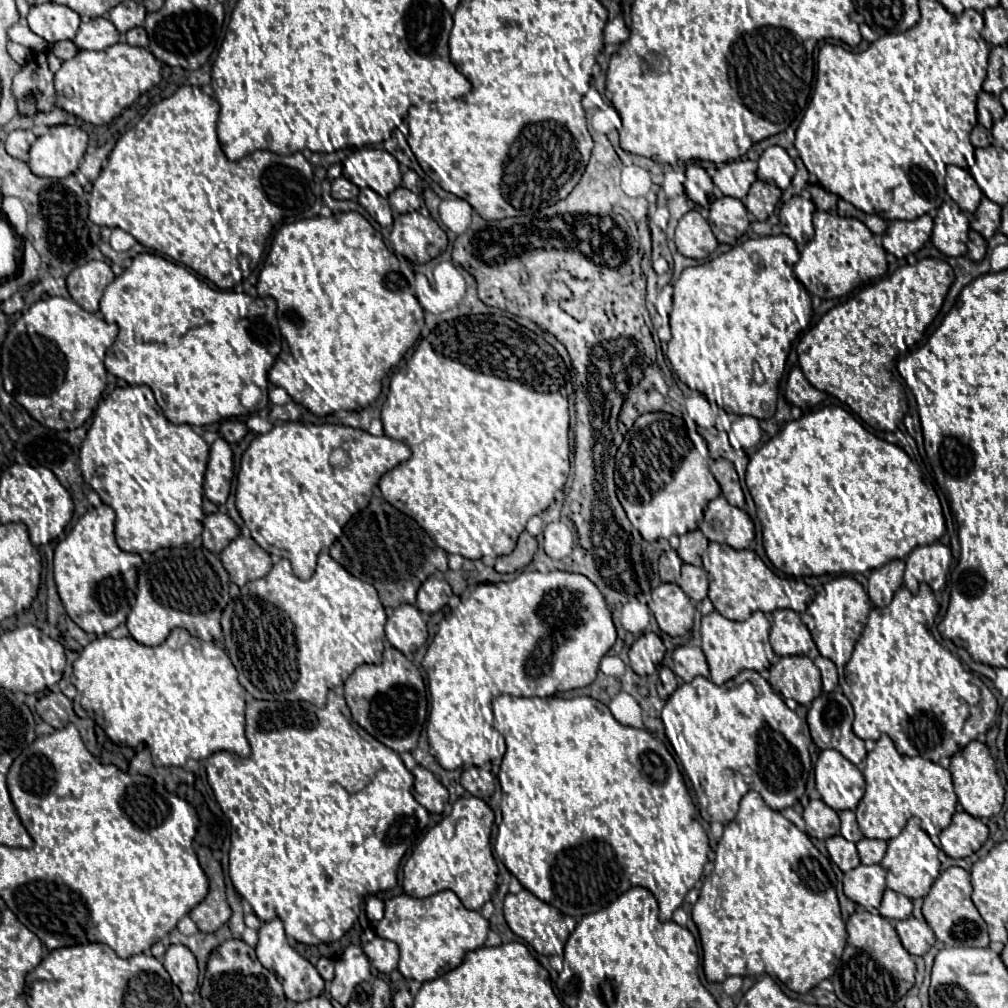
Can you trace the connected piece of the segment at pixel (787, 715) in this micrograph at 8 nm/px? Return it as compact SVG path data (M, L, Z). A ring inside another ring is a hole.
M744 670L736 676L736 680L724 682L722 686L716 686L704 676L680 684L662 708L662 722L666 736L696 790L700 814L706 822L732 822L736 818L738 804L748 790L756 790L772 810L794 806L804 794L810 774L810 754L808 744L800 734L802 720L756 670Z

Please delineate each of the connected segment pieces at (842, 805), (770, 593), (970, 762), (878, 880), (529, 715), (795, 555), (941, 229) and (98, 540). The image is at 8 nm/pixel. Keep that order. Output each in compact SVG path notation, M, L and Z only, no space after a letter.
M822 750L814 766L816 788L822 800L834 810L856 810L864 796L862 772L838 750Z
M710 542L704 554L704 568L710 576L708 598L712 600L714 608L728 620L746 620L756 610L764 614L790 608L804 612L811 599L812 592L804 581L777 576L752 550L734 550L732 546Z
M974 740L968 746L964 746L962 750L958 750L958 754L954 754L950 760L952 760L952 764L950 764L952 782L956 788L958 802L964 806L964 810L976 818L996 816L1004 804L1004 788L1000 784L1000 778L996 774L996 766L994 766L994 758L990 756L986 744Z
M860 864L844 874L844 894L866 910L874 910L880 906L884 890L886 870L880 864Z
M498 696L492 700L494 710L494 722L496 730L504 734L506 740L506 754L502 760L497 774L497 780L502 790L500 810L502 810L502 823L498 826L498 833L495 840L494 850L504 866L520 880L520 884L536 894L540 900L552 904L562 914L572 916L576 922L592 912L598 912L606 908L610 902L614 902L622 892L642 886L648 888L658 904L660 904L660 920L668 922L672 918L672 912L682 904L688 890L694 888L694 884L702 878L704 866L708 862L708 836L700 822L694 818L696 808L692 804L692 798L688 794L688 788L684 784L684 778L678 770L676 760L668 752L668 748L656 740L648 730L632 728L620 724L608 710L606 704L602 704L596 698L590 696L578 696L578 698L516 698L516 696Z
M826 406L816 412L804 414L798 420L792 420L784 426L782 432L778 432L774 438L770 438L762 448L758 448L746 468L746 486L756 502L758 508L758 520L764 534L764 550L770 558L770 562L784 574L792 576L822 576L822 574L866 574L878 566L884 566L886 562L894 558L906 558L914 546L926 546L926 542L936 542L940 536L946 533L945 519L942 507L933 483L925 484L919 465L910 460L910 456L896 444L890 444L886 440L876 438L870 434L848 410L840 406Z
M946 200L934 218L932 242L946 256L962 256L966 254L968 242L968 216L958 208L954 200Z
M106 504L90 508L54 550L54 580L66 614L84 630L104 636L124 624L134 604L138 566L142 558L118 548L114 540L114 510Z

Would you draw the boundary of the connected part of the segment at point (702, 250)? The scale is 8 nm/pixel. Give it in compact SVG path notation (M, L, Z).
M690 210L680 218L676 226L674 242L680 254L696 260L704 260L718 246L718 240L710 224L696 210Z

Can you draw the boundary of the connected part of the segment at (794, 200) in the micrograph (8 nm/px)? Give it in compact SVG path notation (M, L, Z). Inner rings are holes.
M792 196L786 204L780 208L780 228L786 236L790 236L798 248L802 248L812 236L812 214L814 214L814 202L804 196Z

